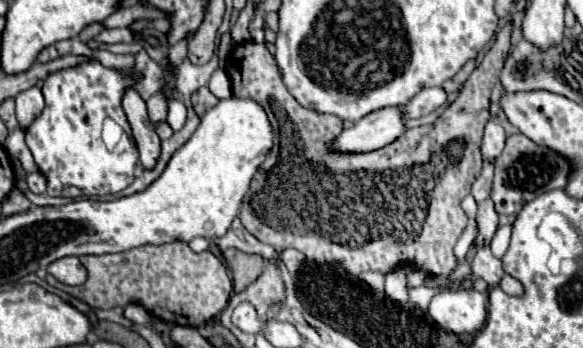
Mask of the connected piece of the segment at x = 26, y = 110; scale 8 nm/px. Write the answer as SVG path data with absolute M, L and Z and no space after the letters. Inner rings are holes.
M30 87L28 91L22 91L16 95L16 117L20 129L28 129L32 121L42 113L44 109L44 97L38 87Z

